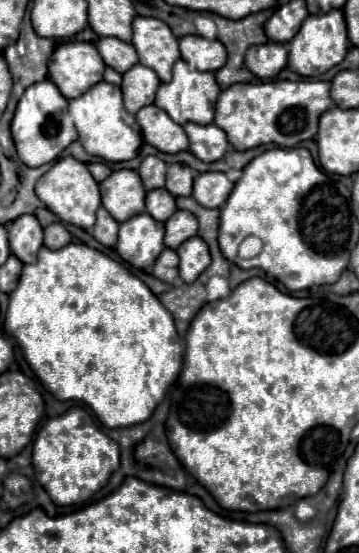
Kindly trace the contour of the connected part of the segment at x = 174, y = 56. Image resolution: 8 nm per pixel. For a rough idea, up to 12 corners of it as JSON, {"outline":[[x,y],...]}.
{"outline":[[136,16],[132,46],[140,64],[170,82],[180,58],[166,22]]}

